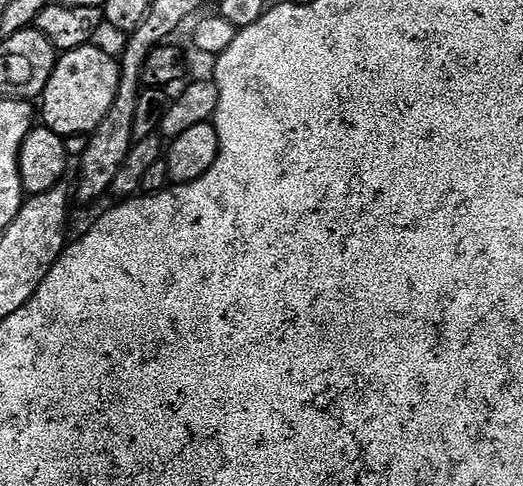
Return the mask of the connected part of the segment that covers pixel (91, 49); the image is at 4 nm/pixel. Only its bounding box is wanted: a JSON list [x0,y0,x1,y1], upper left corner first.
[42,45,120,135]

